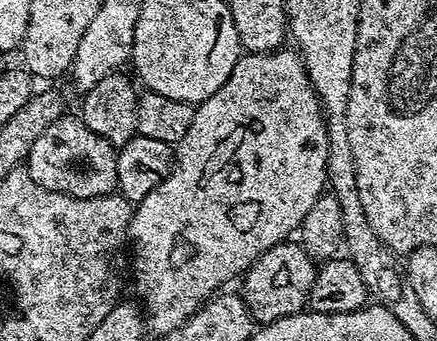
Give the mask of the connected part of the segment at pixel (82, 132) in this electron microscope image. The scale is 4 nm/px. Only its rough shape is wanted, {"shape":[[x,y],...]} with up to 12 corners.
{"shape":[[80,116],[35,139],[27,168],[47,191],[117,187],[117,149]]}

